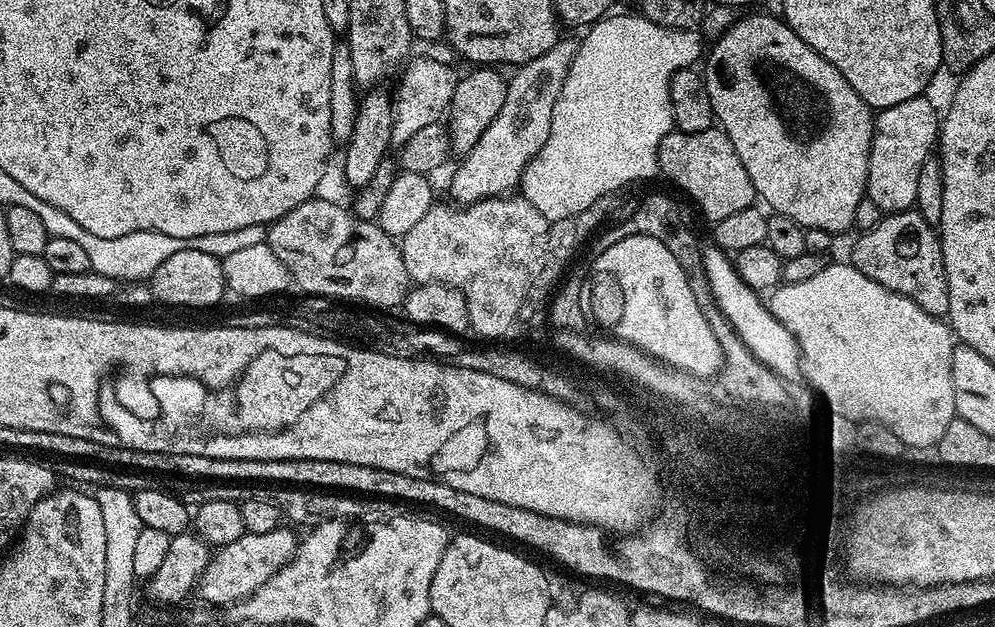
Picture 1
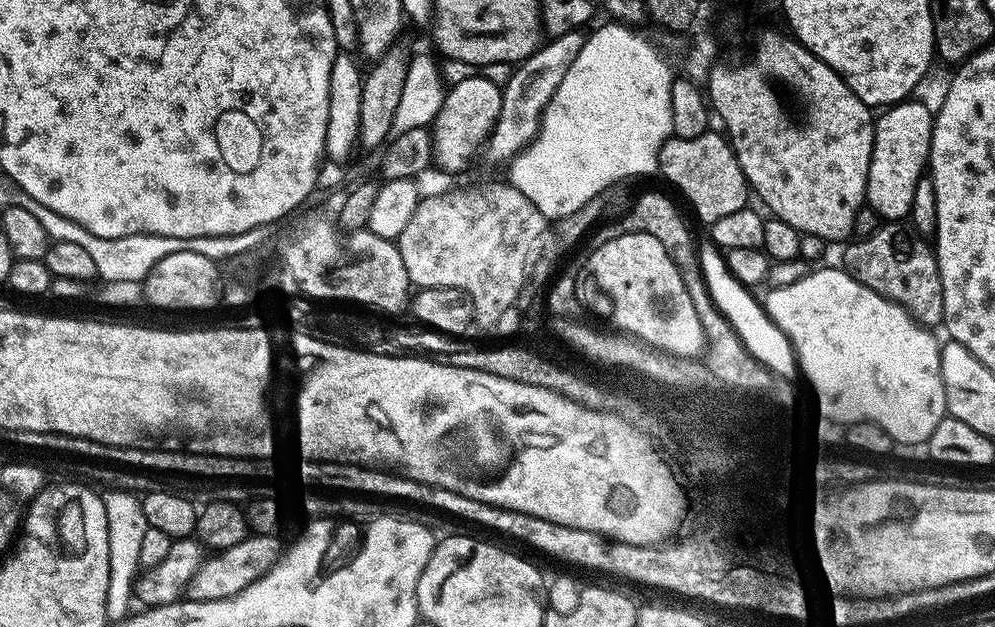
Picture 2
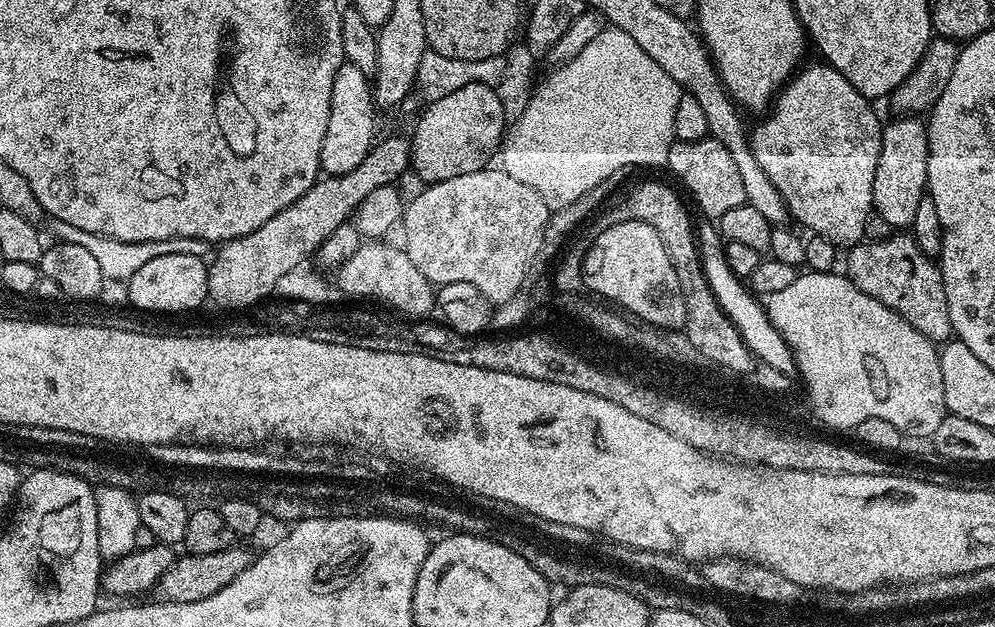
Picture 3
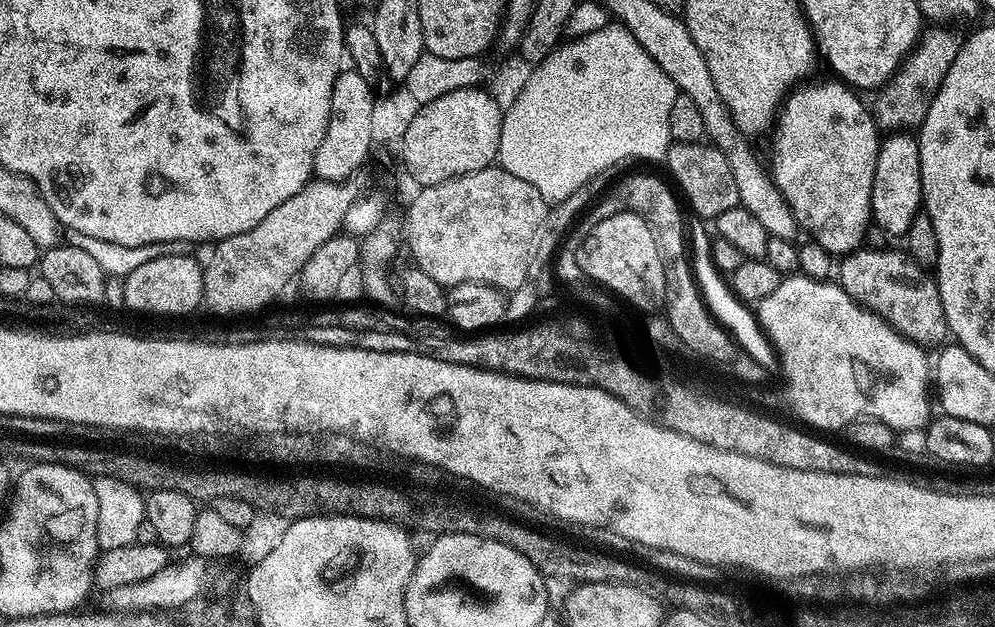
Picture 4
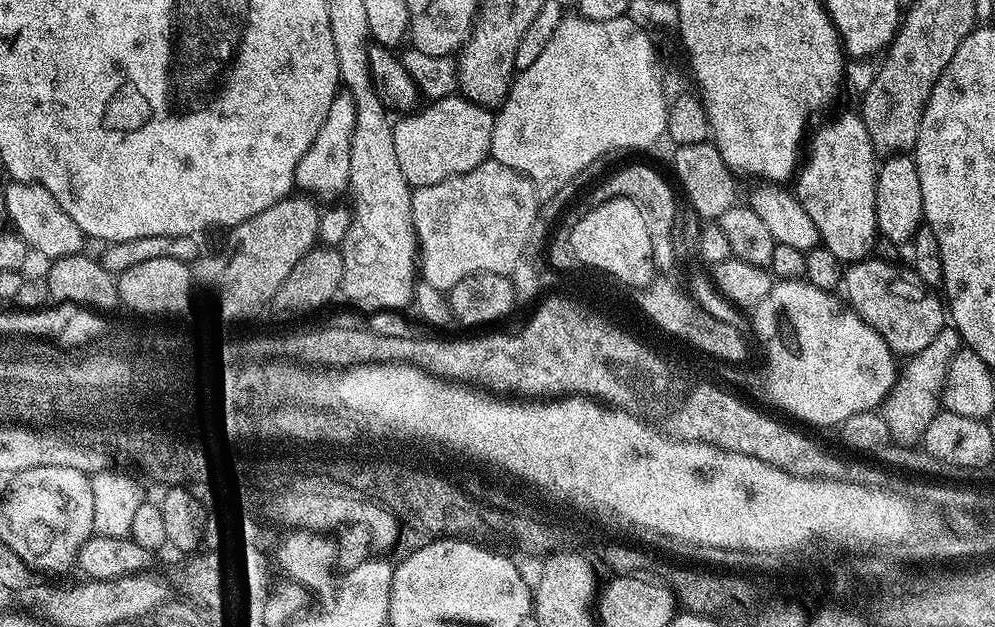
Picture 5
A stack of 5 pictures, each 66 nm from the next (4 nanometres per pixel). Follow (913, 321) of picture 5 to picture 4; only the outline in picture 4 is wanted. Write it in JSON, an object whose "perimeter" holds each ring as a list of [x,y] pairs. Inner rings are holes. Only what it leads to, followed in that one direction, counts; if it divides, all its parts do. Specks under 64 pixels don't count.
{"perimeter":[[[876,248],[873,252],[857,250],[848,253],[838,264],[838,283],[858,301],[863,308],[869,308],[882,317],[895,332],[915,344],[940,346],[949,339],[946,314],[942,310],[940,285],[932,280],[925,269],[913,262],[907,251],[895,252],[892,248]]]}

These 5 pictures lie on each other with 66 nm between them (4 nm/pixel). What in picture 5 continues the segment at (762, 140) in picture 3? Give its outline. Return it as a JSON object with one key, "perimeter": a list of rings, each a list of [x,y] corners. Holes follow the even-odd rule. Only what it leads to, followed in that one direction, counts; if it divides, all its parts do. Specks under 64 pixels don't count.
{"perimeter":[[[859,111],[844,112],[828,120],[816,133],[811,133],[806,144],[806,155],[794,177],[794,195],[804,211],[820,231],[820,244],[830,250],[841,262],[855,262],[869,259],[872,247],[878,241],[876,226],[876,174],[878,153],[866,128],[866,122]]]}

